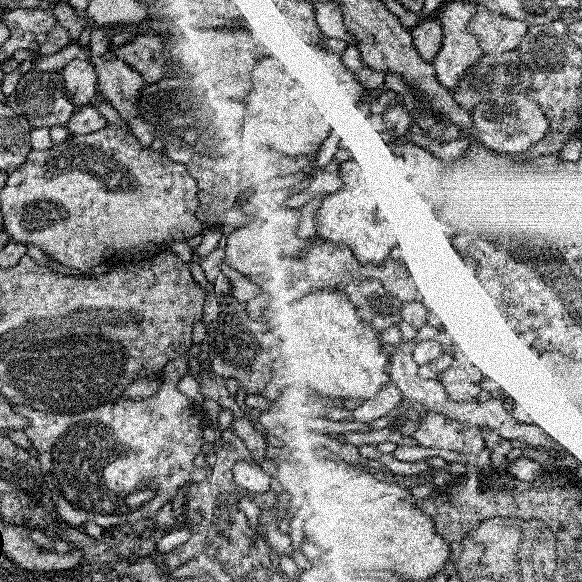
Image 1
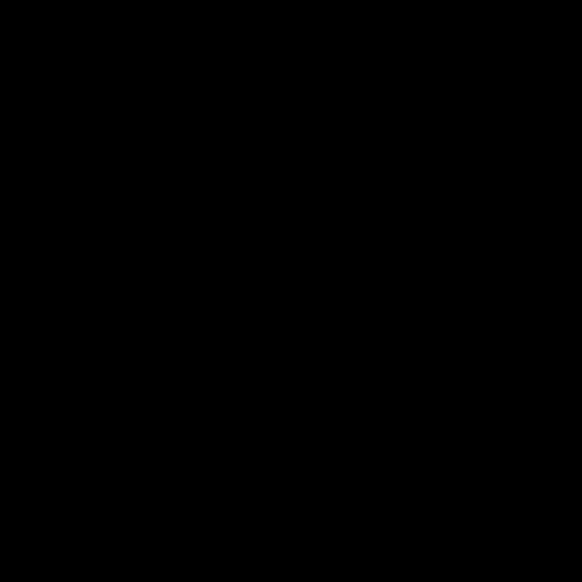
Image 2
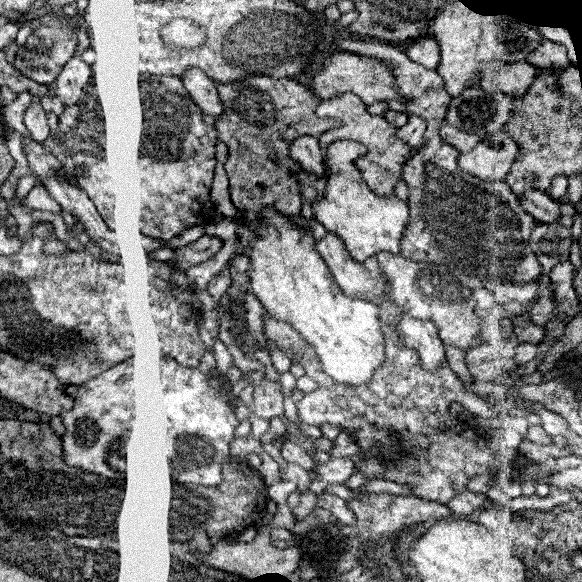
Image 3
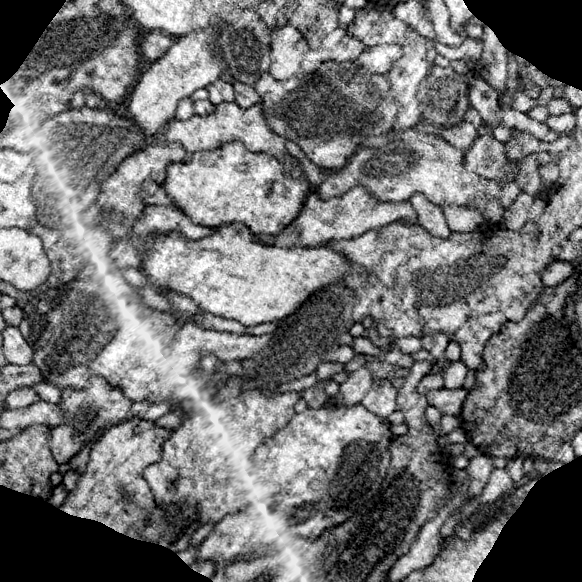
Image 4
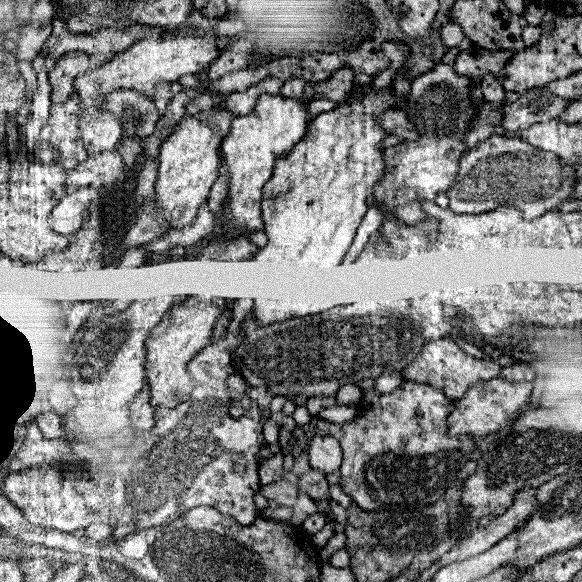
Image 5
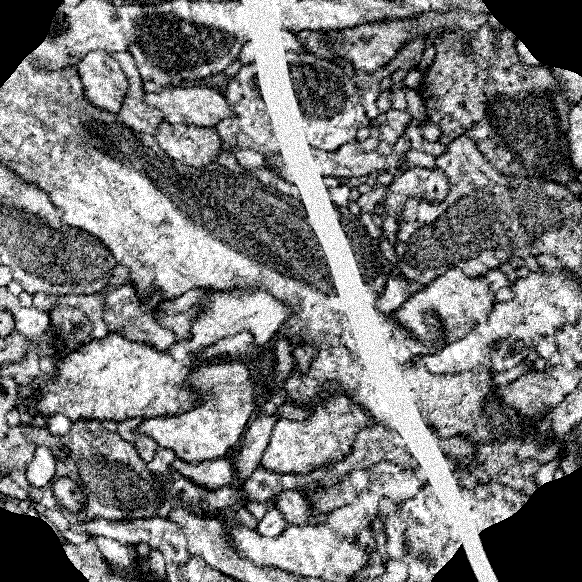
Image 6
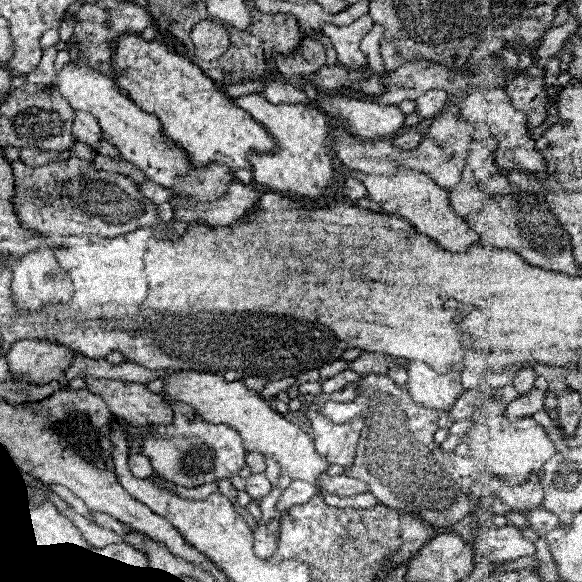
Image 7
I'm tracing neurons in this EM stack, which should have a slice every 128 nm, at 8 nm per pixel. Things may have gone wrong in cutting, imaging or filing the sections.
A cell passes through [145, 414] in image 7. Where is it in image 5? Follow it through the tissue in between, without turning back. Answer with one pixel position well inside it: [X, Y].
[489, 404]

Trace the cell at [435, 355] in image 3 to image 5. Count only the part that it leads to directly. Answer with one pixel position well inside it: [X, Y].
[141, 415]

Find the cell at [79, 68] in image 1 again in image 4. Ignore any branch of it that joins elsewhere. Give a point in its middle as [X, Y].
[18, 351]

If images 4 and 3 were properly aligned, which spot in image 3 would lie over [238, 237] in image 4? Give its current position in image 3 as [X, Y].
[311, 223]

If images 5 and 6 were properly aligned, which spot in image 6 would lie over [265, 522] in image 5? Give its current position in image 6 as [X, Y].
[446, 129]

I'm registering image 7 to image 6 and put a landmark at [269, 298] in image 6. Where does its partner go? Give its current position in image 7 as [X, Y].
[286, 285]

